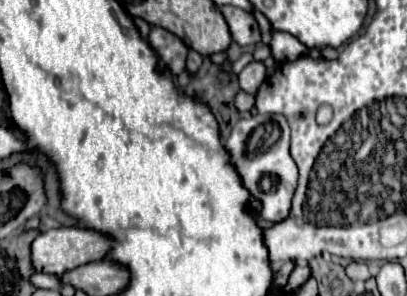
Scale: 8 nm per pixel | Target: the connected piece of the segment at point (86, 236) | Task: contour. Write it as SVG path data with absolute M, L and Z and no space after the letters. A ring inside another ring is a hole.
M58 227L34 239L32 263L36 271L62 275L62 271L70 271L70 267L80 267L82 263L106 259L106 255L110 255L110 247L114 247L114 239L110 239L110 235L102 235L88 227Z

